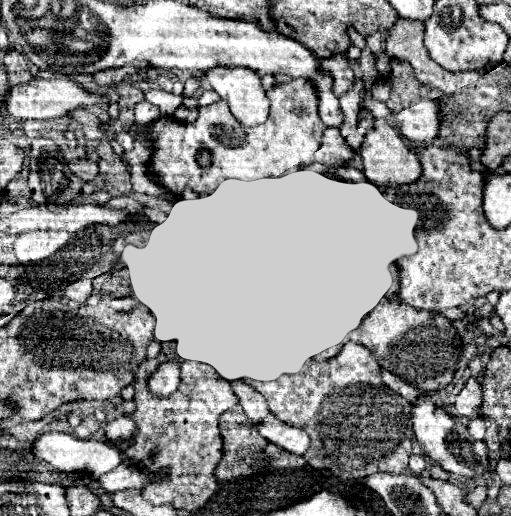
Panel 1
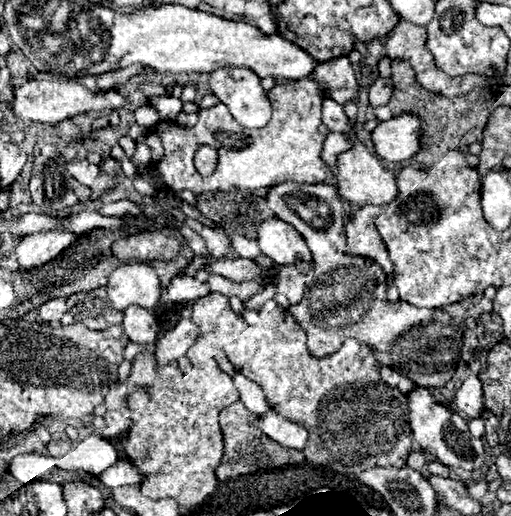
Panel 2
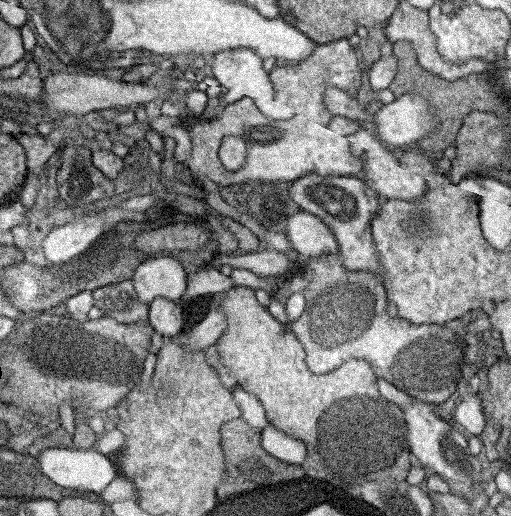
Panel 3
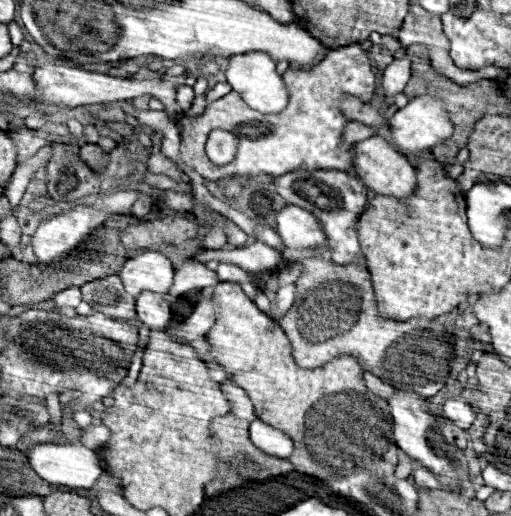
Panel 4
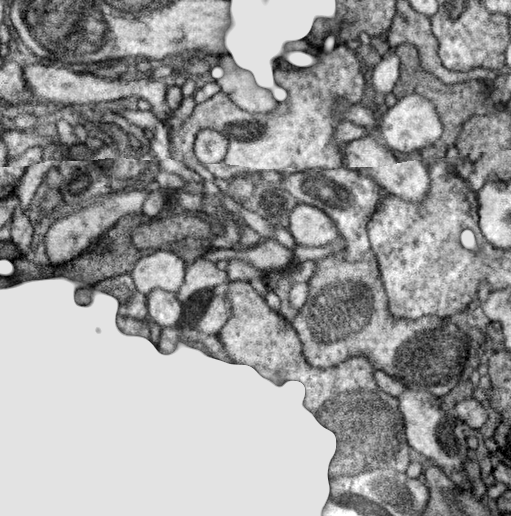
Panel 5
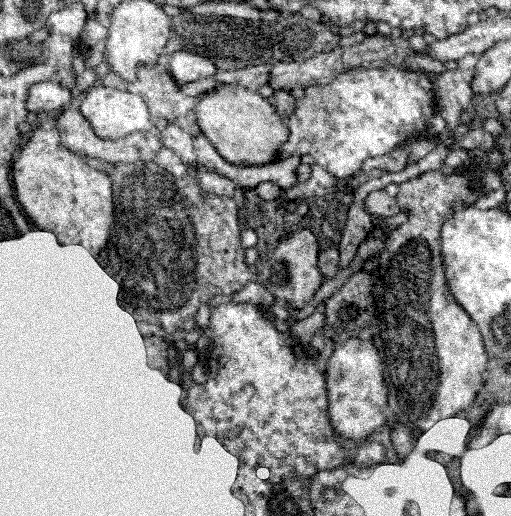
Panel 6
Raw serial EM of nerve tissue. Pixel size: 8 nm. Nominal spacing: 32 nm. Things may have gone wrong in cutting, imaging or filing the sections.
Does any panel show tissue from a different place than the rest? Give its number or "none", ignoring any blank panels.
6

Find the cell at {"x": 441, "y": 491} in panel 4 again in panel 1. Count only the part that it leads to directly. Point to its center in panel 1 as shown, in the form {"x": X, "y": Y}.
{"x": 453, "y": 501}

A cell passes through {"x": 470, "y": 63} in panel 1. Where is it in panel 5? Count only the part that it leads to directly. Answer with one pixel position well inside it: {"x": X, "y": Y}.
{"x": 470, "y": 37}

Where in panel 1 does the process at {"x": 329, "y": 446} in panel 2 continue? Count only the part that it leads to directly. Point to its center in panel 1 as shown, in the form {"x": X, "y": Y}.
{"x": 356, "y": 427}

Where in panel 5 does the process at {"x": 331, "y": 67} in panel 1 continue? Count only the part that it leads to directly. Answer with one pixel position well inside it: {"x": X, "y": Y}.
{"x": 301, "y": 135}

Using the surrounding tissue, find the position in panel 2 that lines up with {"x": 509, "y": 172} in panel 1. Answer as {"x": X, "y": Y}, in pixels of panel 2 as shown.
{"x": 508, "y": 169}

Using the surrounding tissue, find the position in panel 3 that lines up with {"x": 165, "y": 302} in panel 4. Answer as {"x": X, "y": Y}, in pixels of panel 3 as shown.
{"x": 178, "y": 307}

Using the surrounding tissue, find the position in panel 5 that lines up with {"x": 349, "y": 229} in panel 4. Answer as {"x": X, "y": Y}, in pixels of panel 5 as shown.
{"x": 360, "y": 228}

